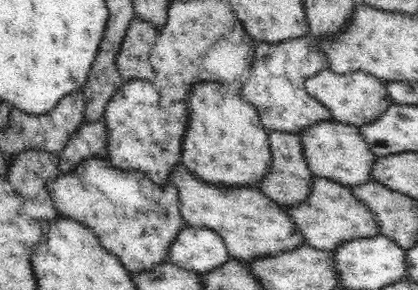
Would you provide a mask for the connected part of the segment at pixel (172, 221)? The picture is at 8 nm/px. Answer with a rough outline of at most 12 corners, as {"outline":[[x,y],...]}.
{"outline":[[88,158],[46,188],[130,273],[167,262],[179,190]]}

